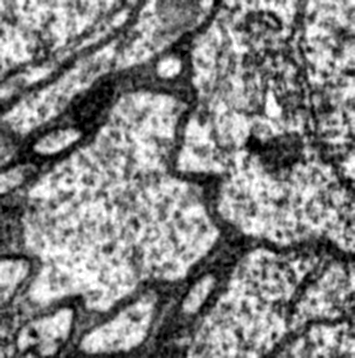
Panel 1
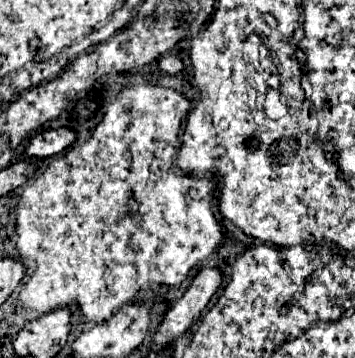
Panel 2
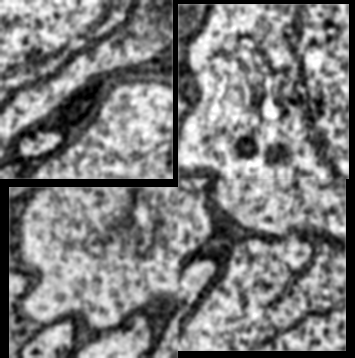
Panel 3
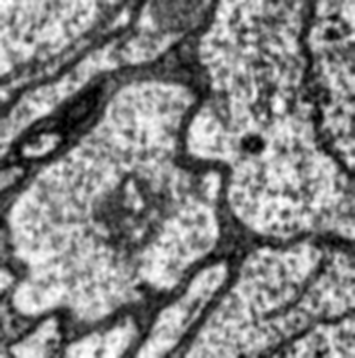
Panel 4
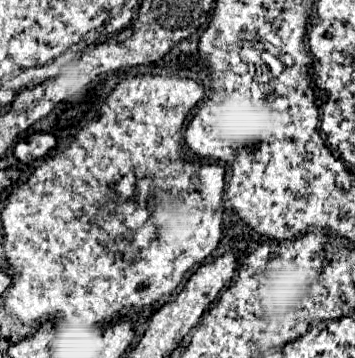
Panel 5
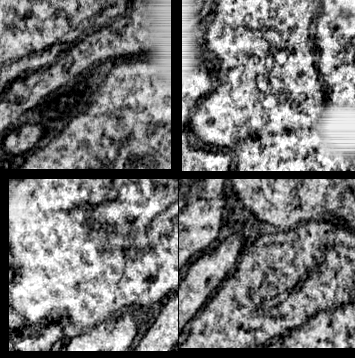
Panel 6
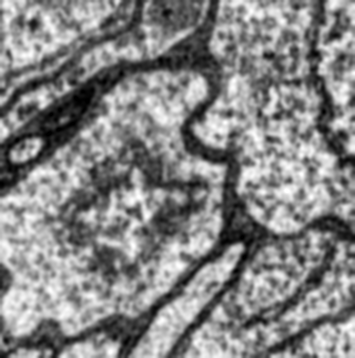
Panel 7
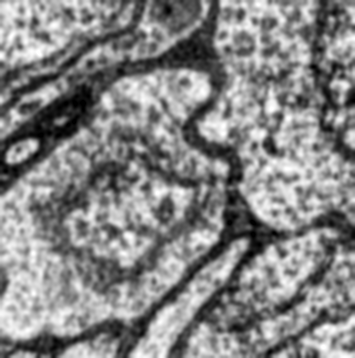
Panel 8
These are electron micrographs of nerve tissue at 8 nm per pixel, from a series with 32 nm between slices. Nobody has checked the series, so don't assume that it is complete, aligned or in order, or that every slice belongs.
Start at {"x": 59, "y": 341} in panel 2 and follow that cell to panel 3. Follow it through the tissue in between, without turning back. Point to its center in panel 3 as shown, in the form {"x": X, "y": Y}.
{"x": 49, "y": 348}

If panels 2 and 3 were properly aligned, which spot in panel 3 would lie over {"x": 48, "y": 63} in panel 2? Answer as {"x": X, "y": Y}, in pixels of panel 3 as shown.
{"x": 43, "y": 63}

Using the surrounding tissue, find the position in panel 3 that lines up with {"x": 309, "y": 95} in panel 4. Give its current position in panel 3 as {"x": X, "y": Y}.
{"x": 303, "y": 99}

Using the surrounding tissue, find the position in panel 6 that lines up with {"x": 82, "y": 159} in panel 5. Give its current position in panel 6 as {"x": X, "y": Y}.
{"x": 75, "y": 149}

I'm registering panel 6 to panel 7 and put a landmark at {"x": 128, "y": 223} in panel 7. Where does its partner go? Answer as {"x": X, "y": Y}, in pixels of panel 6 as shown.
{"x": 137, "y": 216}

